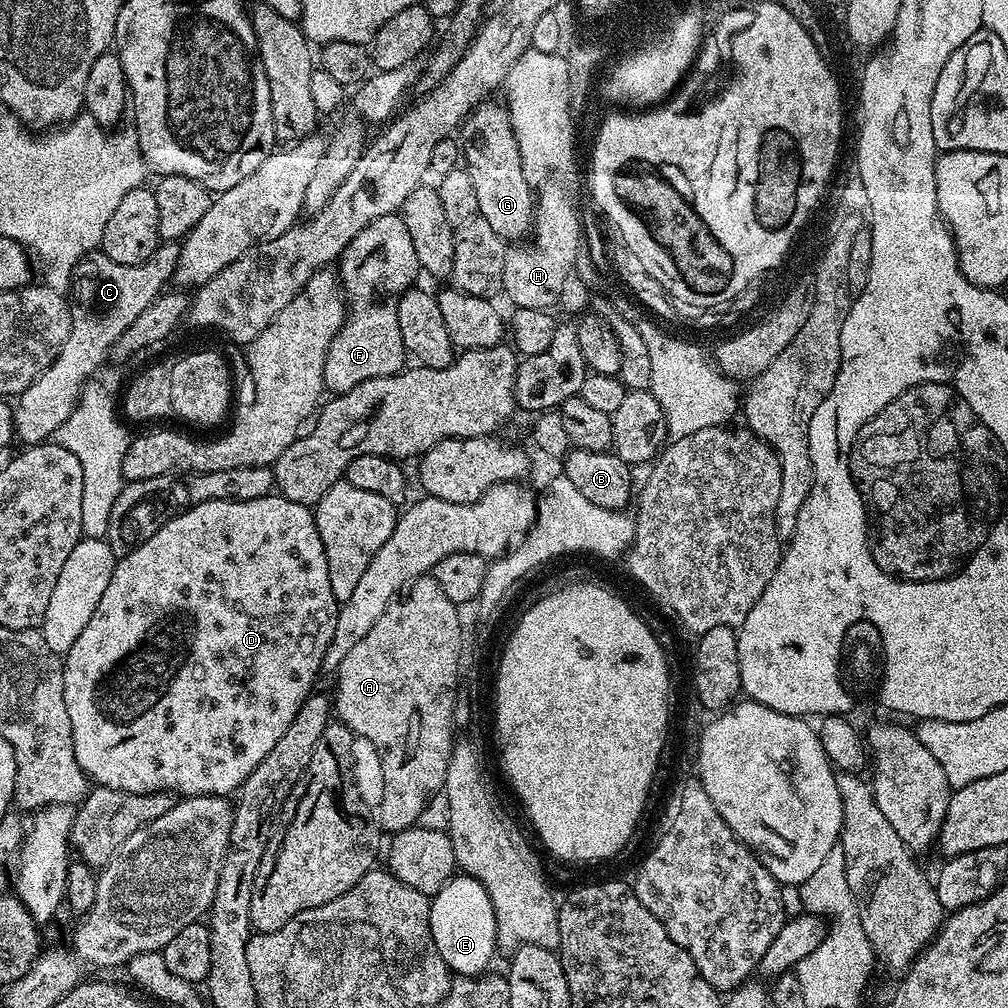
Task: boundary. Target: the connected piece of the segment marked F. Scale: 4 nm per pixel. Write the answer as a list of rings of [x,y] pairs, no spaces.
[[[393,214],[374,218],[366,230],[359,232],[346,246],[338,261],[338,275],[345,297],[350,301],[344,325],[330,342],[324,367],[324,386],[329,393],[339,394],[354,390],[366,378],[394,376],[406,364],[402,330],[398,324],[395,303],[383,304],[383,296],[399,297],[417,283],[416,272],[421,271],[406,230],[403,215]]]

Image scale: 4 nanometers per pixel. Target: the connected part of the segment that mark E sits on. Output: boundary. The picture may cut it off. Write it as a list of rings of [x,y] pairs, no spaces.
[[[463,874],[453,875],[451,880],[438,890],[430,900],[430,934],[434,938],[434,946],[438,946],[438,954],[442,954],[442,962],[446,962],[448,971],[456,976],[478,976],[489,971],[488,963],[492,955],[497,955],[496,923],[494,922],[494,906],[490,906],[490,894],[474,878]]]

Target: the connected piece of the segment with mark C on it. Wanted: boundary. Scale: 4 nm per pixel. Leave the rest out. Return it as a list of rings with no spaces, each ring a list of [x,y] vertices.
[[[164,242],[144,264],[123,264],[103,254],[89,254],[72,271],[70,338],[52,365],[21,392],[14,404],[16,440],[24,446],[45,443],[59,433],[84,393],[85,384],[112,355],[112,347],[126,334],[130,322],[169,287],[176,274],[180,244]]]

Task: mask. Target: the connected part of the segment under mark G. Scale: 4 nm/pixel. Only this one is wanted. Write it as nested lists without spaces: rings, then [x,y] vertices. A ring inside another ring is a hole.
[[[496,98],[485,100],[472,109],[462,125],[462,132],[472,136],[468,148],[466,144],[466,167],[474,182],[474,192],[478,194],[478,214],[490,222],[490,227],[505,241],[523,241],[534,223],[534,188],[522,166],[507,103],[500,101],[499,104]]]

